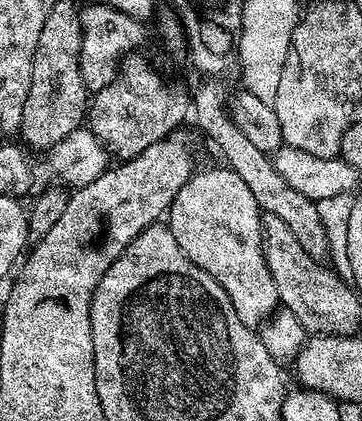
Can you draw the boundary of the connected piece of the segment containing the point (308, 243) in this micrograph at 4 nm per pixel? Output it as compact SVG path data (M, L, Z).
M206 87L198 96L195 94L192 99L192 115L193 118L194 115L198 118L199 127L218 146L219 153L226 158L223 159L225 166L229 167L231 171L240 173L244 185L248 185L252 197L256 197L263 212L276 213L276 217L280 217L280 221L284 221L284 225L288 225L288 229L292 229L296 241L300 241L300 245L304 245L304 249L308 249L308 253L313 259L325 260L330 254L330 246L328 237L324 233L324 225L320 221L317 202L306 197L304 193L292 189L292 186L288 185L288 181L277 171L275 160L269 154L256 149L251 141L248 141L244 133L230 118L224 99L222 103L221 93Z

